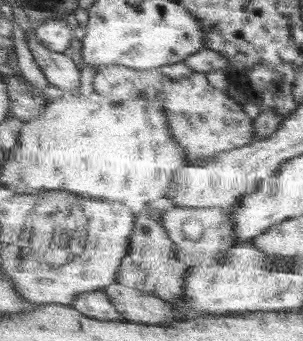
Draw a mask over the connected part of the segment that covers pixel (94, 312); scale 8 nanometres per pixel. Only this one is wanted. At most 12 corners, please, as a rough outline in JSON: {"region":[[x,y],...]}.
{"region":[[105,289],[81,294],[72,304],[104,321],[123,321]]}

